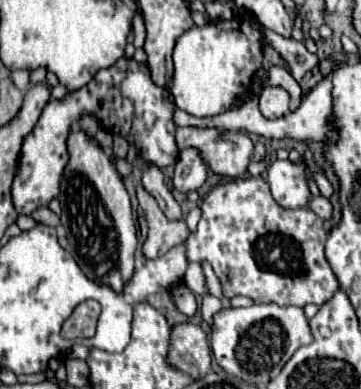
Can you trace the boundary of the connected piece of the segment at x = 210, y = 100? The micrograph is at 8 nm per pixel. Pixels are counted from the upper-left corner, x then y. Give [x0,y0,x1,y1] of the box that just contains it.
[171,17,267,117]

